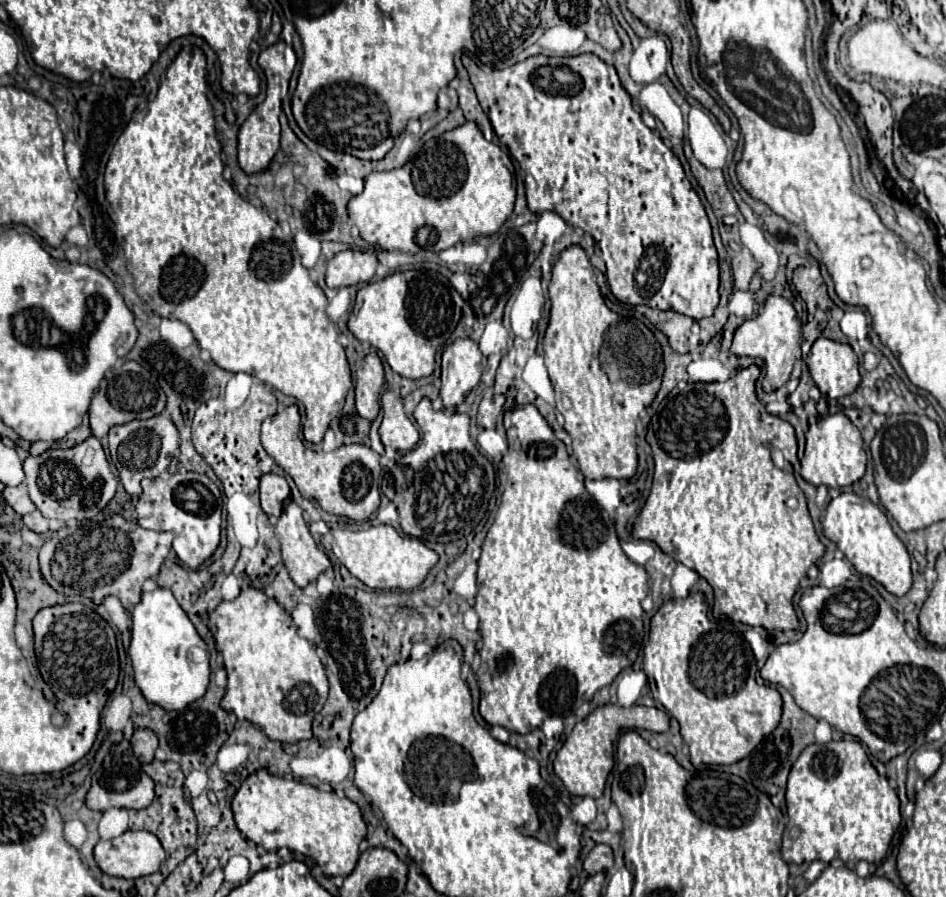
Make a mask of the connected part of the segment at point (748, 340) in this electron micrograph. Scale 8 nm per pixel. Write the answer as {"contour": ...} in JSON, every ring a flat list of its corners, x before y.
{"contour":[[777,295,767,297,761,313,755,319,745,321,733,337,733,345,731,351,735,355,747,355,747,357,759,357,765,361,767,365,767,373,763,379,763,391,775,391,779,387,783,387,789,381,793,363,801,357,801,325,797,319,797,311,795,307]]}

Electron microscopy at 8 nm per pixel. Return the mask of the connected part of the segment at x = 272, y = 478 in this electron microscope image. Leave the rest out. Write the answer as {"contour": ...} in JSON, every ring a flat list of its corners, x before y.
{"contour":[[267,473,261,477,261,507,269,517,279,517,283,511,283,501,289,497,289,485,285,477]]}

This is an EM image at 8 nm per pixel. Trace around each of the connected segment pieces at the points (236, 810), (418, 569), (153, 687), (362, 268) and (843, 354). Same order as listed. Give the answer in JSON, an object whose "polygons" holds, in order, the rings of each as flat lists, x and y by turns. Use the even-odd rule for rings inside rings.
{"polygons":[[[265,769,249,775,233,797,233,815,237,829,267,851,289,847,317,861,329,877,349,875,359,857,359,843,365,839,367,825,361,819,359,807,347,797,323,793,299,779,283,779]],[[375,525,365,531,335,531,335,557,371,589,417,589,431,567,437,563,437,553,427,549,417,537,399,535,391,525]],[[169,589,143,593,131,619,129,655,133,677,143,697,153,705,161,705,165,711,185,709,193,701,201,699,209,685,209,649,173,593]],[[345,249,339,251,329,263,325,271,327,287,349,287,357,283,367,283,379,265,375,253]],[[817,339,807,357,809,373,823,395,841,399,859,387,859,361,851,345]]]}

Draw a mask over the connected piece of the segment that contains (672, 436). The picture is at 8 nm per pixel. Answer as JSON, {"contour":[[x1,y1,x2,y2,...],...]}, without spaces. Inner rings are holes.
{"contour":[[753,364,723,383,677,387,661,401,647,427,647,443,655,461,653,485,633,537,657,543,663,553,707,579,715,593,715,615,721,613,751,627,785,631,799,625,791,601,799,581,825,553,825,547,815,533,793,466,783,455,784,450,794,450,791,452,796,454,795,431,787,421,767,413,765,405,757,399,755,383,760,373,760,368]]}

